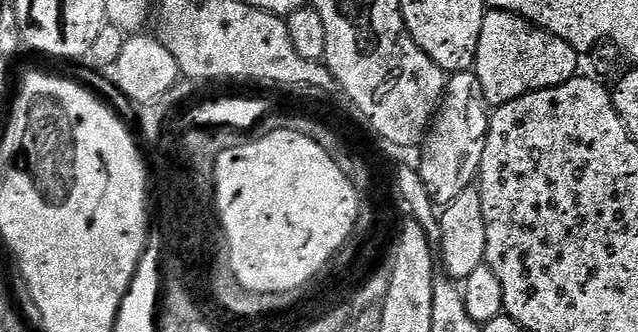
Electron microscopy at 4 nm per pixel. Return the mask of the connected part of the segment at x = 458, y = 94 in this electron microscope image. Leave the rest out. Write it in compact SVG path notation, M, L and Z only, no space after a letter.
M464 70L458 74L449 74L442 103L430 123L426 136L421 144L421 162L417 168L419 180L425 188L434 205L446 207L463 191L471 186L478 177L483 158L483 149L486 148L486 136L489 133L488 102L483 94L479 76L473 70Z

